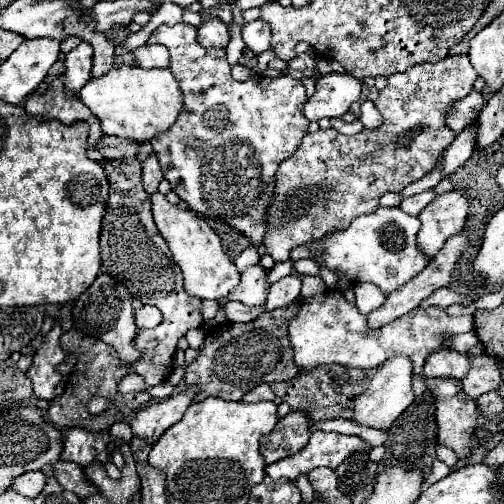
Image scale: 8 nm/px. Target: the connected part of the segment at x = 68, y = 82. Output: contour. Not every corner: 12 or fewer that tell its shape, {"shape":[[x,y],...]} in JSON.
{"shape":[[80,42],[64,60],[64,86],[76,94],[92,70],[92,46]]}

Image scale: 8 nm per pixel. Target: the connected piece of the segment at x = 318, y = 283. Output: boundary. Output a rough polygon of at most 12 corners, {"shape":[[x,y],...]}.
{"shape":[[320,276],[302,278],[302,298],[320,294],[326,288]]}

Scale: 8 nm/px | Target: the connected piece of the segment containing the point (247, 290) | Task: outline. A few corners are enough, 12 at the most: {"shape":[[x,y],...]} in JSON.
{"shape":[[260,264],[242,272],[240,284],[222,298],[264,306],[270,270]]}

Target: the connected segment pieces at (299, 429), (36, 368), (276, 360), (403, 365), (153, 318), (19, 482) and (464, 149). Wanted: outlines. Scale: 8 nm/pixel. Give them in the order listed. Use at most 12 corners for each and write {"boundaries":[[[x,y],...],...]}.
{"boundaries":[[[308,412],[280,418],[274,434],[260,440],[266,464],[304,448],[310,438]],[[56,322],[34,354],[28,376],[34,394],[54,398],[62,380],[58,366],[66,360]],[[298,302],[206,334],[186,384],[242,400],[292,380]],[[392,356],[356,398],[354,420],[390,428],[414,402],[412,362]],[[156,306],[136,310],[136,326],[140,330],[154,328],[162,320]],[[24,472],[12,480],[10,490],[34,498],[42,492],[46,476]],[[466,130],[442,152],[442,176],[472,156],[474,130]]]}

